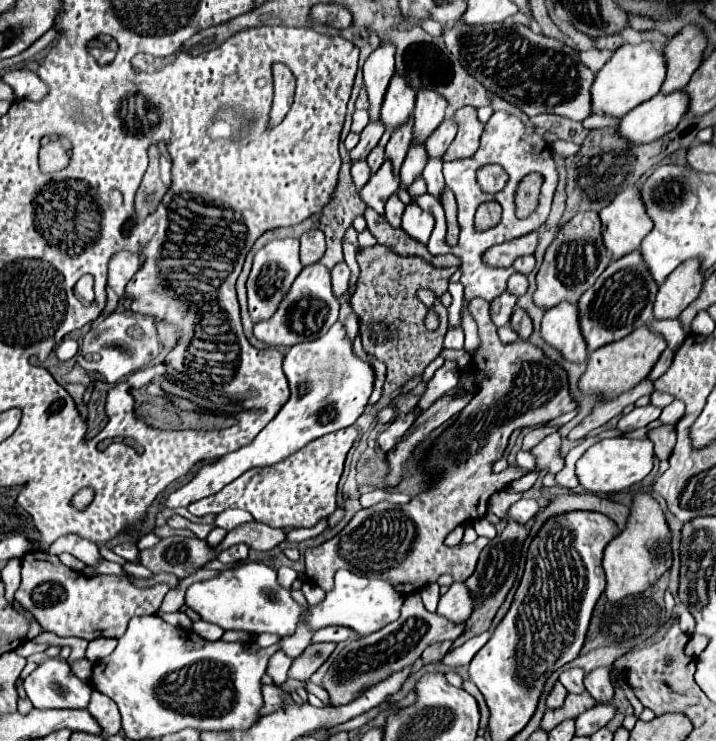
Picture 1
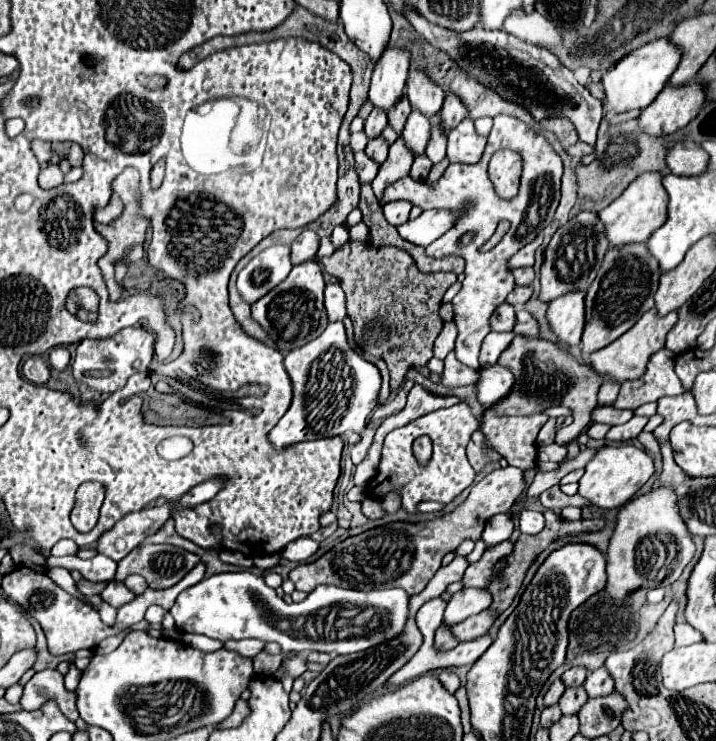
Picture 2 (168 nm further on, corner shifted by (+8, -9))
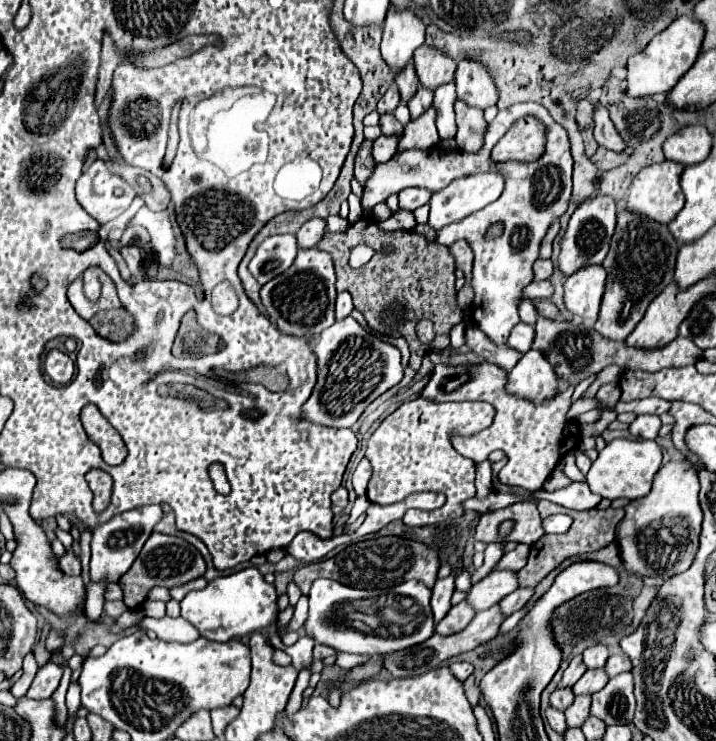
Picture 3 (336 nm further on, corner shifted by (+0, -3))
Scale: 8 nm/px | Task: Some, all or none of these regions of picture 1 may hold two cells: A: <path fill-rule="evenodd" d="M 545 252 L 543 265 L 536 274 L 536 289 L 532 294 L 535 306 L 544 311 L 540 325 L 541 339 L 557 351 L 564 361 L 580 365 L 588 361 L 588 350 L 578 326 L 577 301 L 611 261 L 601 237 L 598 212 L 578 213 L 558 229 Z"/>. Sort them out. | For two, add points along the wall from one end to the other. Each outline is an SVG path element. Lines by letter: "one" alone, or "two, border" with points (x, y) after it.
A: two, border (575, 303), (563, 300), (544, 311)

